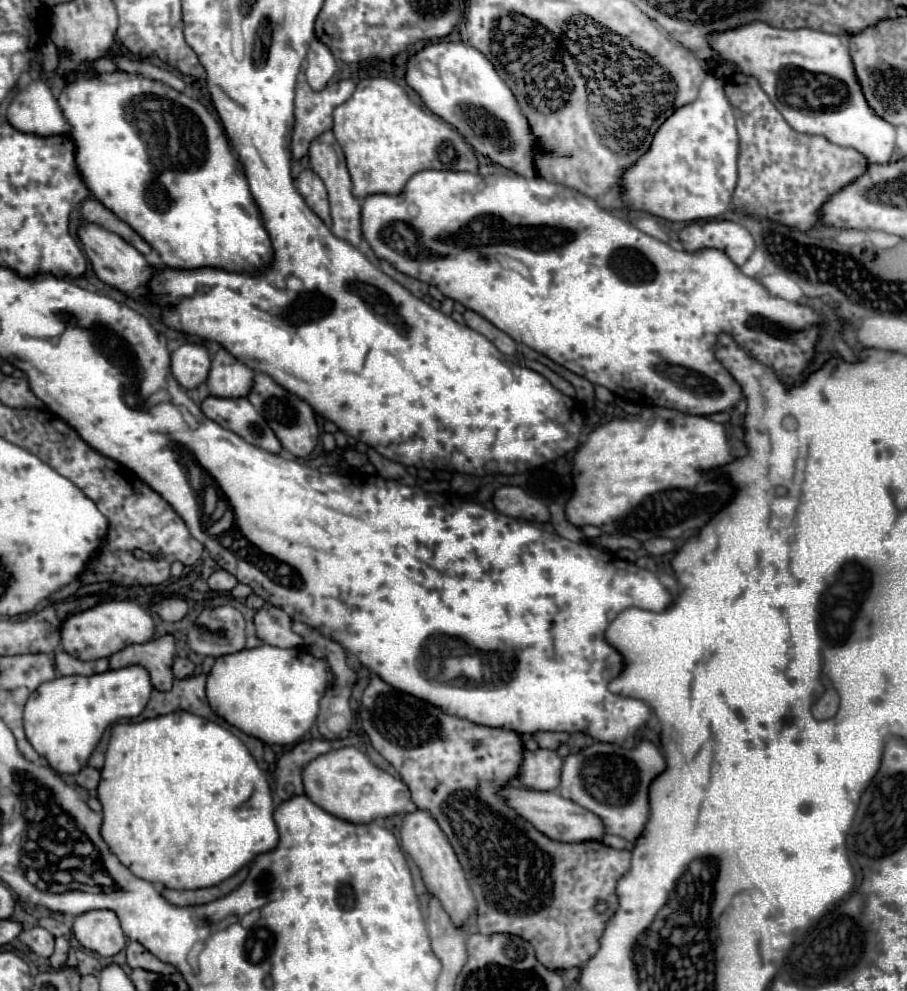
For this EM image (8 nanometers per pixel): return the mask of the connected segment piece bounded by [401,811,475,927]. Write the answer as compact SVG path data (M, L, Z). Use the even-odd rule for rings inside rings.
M415 811L411 815L405 815L403 827L401 827L401 847L419 867L429 895L433 895L441 901L443 911L451 917L455 927L463 927L475 909L475 897L471 893L471 887L467 885L465 873L455 857L453 847L449 845L447 837L439 829L439 825L435 825L435 819L423 811Z

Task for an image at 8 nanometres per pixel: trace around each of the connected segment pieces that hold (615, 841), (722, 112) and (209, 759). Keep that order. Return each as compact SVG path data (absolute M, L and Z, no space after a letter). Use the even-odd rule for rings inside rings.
M605 835L603 843L609 845L609 847L615 847L615 849L631 849L633 847L633 843L629 843L627 839L617 837L617 835Z
M707 75L699 89L699 97L693 103L687 103L657 129L647 153L643 153L633 165L629 165L621 175L621 201L629 209L647 211L661 219L669 221L697 221L697 219L711 219L731 205L731 195L737 185L737 153L739 153L739 139L735 131L735 117L733 109L725 97L723 85Z
M179 711L179 713L167 713L167 715L155 717L155 719L147 719L147 721L141 721L141 723L120 722L111 730L109 747L107 747L107 753L105 753L105 765L103 765L103 771L101 771L101 783L97 787L97 795L99 795L99 801L103 805L101 835L103 835L105 843L111 847L111 851L119 857L119 861L123 861L123 865L127 865L137 877L143 877L145 881L163 883L167 889L171 889L171 885L187 885L187 889L213 887L213 885L219 885L221 881L229 879L231 875L235 875L243 865L247 865L249 861L253 861L257 855L275 849L275 845L279 841L279 833L277 833L277 827L275 827L275 821L273 821L273 797L271 797L271 789L269 787L257 789L259 785L267 785L265 775L259 769L259 765L253 759L253 755L241 743L241 739L235 737L231 731L223 729L221 725L209 721L209 719L197 717L193 713ZM171 759L175 759L175 765L171 765L171 769L167 769ZM228 809L237 809L237 811L228 815Z

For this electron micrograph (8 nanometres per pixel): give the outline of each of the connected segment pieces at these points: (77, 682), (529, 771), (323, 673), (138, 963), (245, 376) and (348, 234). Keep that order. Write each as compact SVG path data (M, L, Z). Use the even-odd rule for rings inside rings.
M123 667L89 677L59 677L41 685L27 701L23 725L33 749L63 775L75 775L85 765L105 729L125 717L137 717L151 697L149 673L139 667Z
M549 749L525 751L525 759L519 771L519 781L535 791L553 791L561 781L563 759Z
M259 645L215 659L215 665L207 675L207 699L211 709L239 731L257 737L269 745L291 745L303 739L303 735L311 729L319 713L319 701L331 685L333 673L327 661L313 657L301 647L279 649L273 645Z
M131 941L127 945L127 965L131 969L145 969L145 971L153 971L153 973L161 973L161 975L171 975L175 973L175 969L163 961L159 961L155 955L151 955L141 943Z
M223 347L215 353L207 387L211 395L217 397L245 397L253 387L255 371L237 361Z
M325 131L323 135L319 135L311 143L311 147L309 147L309 163L311 163L313 171L323 179L323 183L325 183L325 187L329 191L331 217L333 217L331 231L339 239L345 239L353 247L359 247L359 243L361 243L361 203L351 193L351 179L349 179L349 173L347 173L347 167L345 167L345 155L343 155L339 143L335 141L333 131Z

